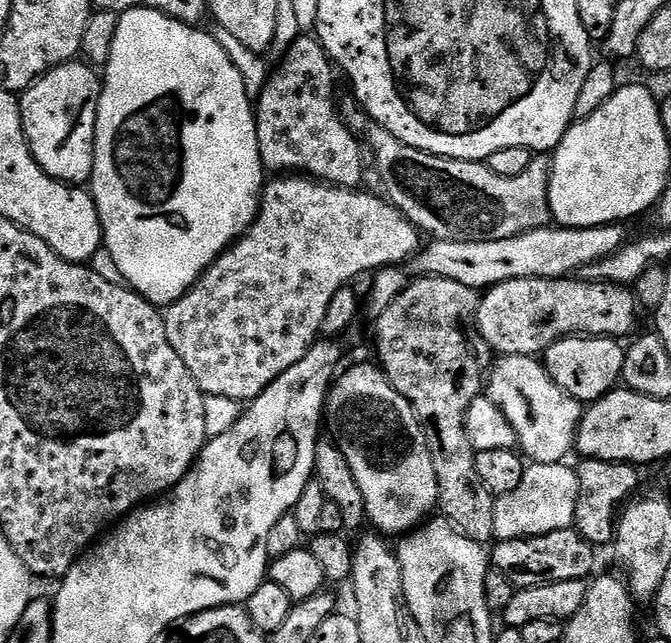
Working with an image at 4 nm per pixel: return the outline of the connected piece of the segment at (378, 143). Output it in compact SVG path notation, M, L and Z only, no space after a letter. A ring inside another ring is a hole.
M352 106L349 112L343 113L344 122L357 134L363 134L368 128L368 144L376 151L376 168L380 171L380 180L384 183L383 195L396 209L407 216L421 233L437 240L457 240L458 242L486 242L514 238L523 232L535 228L546 228L553 223L550 210L548 187L552 177L552 161L547 155L533 155L530 166L518 178L502 178L494 174L487 163L475 160L451 160L445 156L435 156L429 152L420 152L417 148L406 146L402 141L393 138L379 124L370 123L367 115L359 107Z

